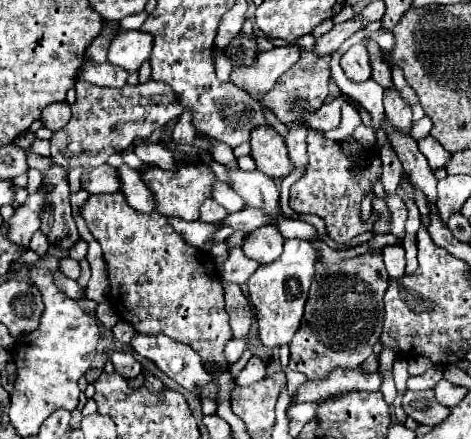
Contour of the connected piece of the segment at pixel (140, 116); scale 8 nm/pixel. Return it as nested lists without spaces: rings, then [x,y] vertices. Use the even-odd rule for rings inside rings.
[[[148,80],[138,86],[126,84],[124,88],[102,88],[90,82],[76,82],[76,102],[72,104],[72,120],[56,130],[50,138],[52,160],[58,166],[100,166],[116,150],[126,150],[134,138],[146,138],[156,128],[164,126],[170,118],[182,114],[182,104],[176,100],[172,86]]]

